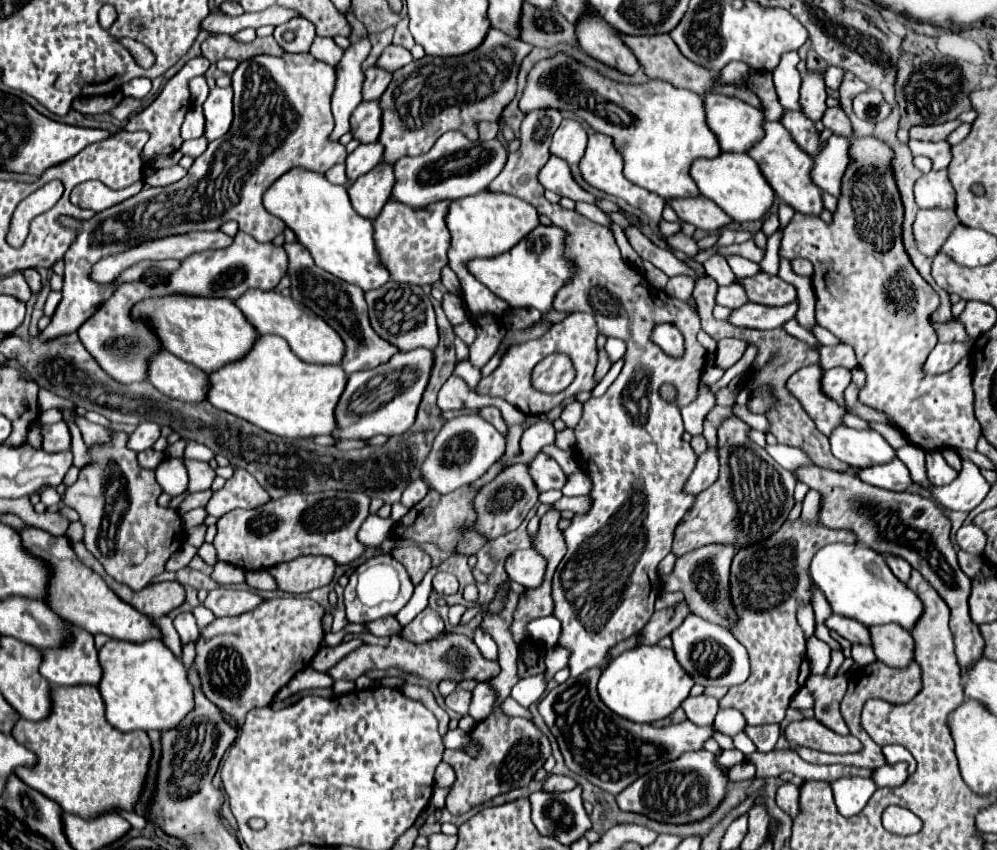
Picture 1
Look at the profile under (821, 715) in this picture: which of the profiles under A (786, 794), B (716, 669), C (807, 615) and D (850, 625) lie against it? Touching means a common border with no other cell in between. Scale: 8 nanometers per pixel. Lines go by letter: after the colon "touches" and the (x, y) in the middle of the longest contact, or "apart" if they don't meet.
A: apart
B: apart
C: apart
D: apart

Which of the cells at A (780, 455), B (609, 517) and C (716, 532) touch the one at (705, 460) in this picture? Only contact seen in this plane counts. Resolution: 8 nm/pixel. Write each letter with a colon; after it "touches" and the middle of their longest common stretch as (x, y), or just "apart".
A: apart
B: touches (689, 476)
C: touches (718, 471)

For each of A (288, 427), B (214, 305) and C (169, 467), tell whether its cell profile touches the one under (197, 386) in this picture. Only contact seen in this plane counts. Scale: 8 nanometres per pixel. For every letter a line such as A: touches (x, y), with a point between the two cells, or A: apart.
A: touches (210, 387)
B: touches (185, 361)
C: apart

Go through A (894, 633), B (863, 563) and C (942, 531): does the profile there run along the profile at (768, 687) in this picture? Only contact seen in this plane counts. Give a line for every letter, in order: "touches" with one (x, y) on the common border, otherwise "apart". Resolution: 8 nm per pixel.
A: apart
B: touches (820, 549)
C: touches (839, 528)

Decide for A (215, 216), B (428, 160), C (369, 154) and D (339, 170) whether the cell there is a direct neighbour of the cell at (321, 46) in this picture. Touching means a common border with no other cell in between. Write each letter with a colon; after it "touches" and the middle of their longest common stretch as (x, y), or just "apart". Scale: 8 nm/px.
A: touches (320, 60)
B: apart
C: apart
D: apart

